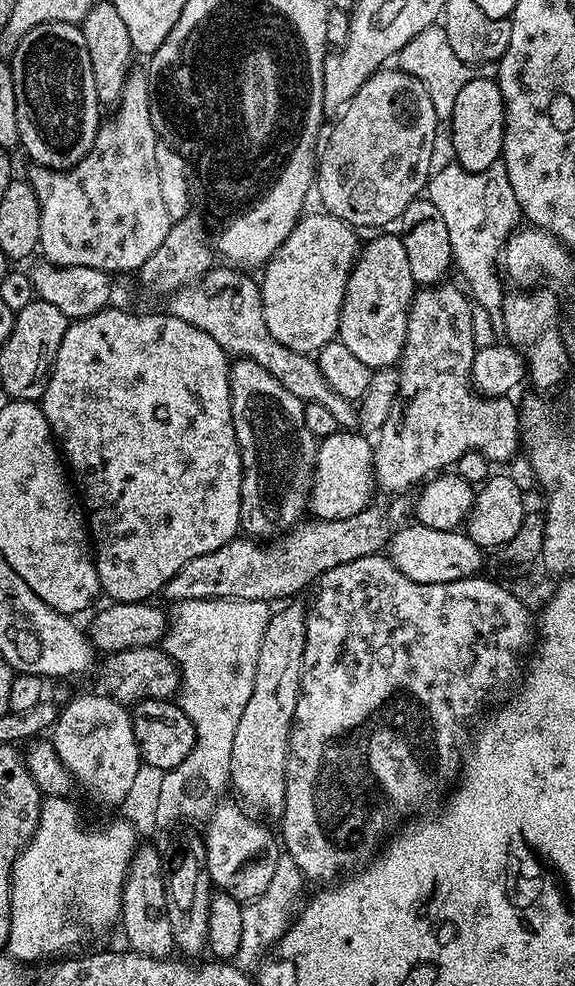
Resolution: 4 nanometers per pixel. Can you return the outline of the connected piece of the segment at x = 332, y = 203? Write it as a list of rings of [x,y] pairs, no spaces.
[[[384,66],[363,84],[358,94],[352,96],[339,116],[340,121],[333,126],[332,133],[327,133],[318,152],[315,195],[319,202],[324,203],[321,204],[323,211],[342,218],[357,230],[387,229],[384,227],[395,225],[410,202],[414,202],[428,187],[434,168],[432,155],[436,152],[438,127],[434,102],[430,102],[430,94],[418,78],[400,71],[399,67]]]

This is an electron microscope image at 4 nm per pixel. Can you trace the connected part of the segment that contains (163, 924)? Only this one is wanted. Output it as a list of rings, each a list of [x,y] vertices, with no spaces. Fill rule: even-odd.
[[[141,843],[128,867],[122,892],[119,927],[124,927],[124,936],[128,939],[127,947],[143,956],[153,956],[159,960],[171,957],[174,952],[174,934],[170,930],[170,914],[166,914],[166,871],[162,852],[152,844]]]

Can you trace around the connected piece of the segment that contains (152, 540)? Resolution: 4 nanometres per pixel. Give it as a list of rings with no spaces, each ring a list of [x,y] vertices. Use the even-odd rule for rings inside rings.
[[[109,306],[103,308],[98,314],[90,314],[81,320],[74,320],[69,323],[66,330],[66,338],[62,338],[62,346],[58,346],[58,358],[52,367],[52,373],[48,379],[48,385],[44,391],[42,407],[44,417],[52,427],[52,435],[62,453],[63,459],[66,461],[67,467],[70,469],[71,479],[74,481],[75,487],[78,489],[79,499],[82,501],[82,507],[86,513],[86,523],[90,533],[90,543],[96,558],[96,573],[100,579],[100,587],[103,595],[112,602],[125,604],[126,602],[134,602],[135,600],[147,601],[152,596],[159,593],[165,586],[166,582],[170,582],[170,578],[174,578],[178,574],[178,570],[182,570],[182,566],[186,566],[186,562],[190,562],[190,558],[202,558],[202,554],[210,554],[210,550],[218,550],[218,546],[226,546],[226,542],[237,539],[238,533],[241,531],[240,526],[240,491],[242,490],[242,458],[240,457],[240,447],[238,446],[238,438],[234,434],[234,418],[232,417],[232,399],[230,398],[230,367],[229,353],[225,352],[222,346],[218,346],[218,342],[214,342],[214,338],[210,338],[210,334],[205,334],[202,330],[198,330],[198,326],[190,326],[190,322],[182,322],[182,318],[174,316],[174,322],[166,322],[166,338],[160,340],[160,336],[154,340],[156,342],[156,352],[152,354],[152,360],[148,360],[148,366],[144,366],[146,372],[142,372],[142,380],[134,382],[132,386],[120,390],[120,306]]]

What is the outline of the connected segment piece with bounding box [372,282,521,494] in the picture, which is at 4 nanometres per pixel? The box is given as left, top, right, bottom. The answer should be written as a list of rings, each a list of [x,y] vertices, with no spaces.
[[[439,282],[431,286],[424,286],[413,295],[412,305],[408,311],[408,325],[406,326],[406,342],[404,353],[400,356],[398,369],[400,371],[400,391],[398,397],[398,410],[393,410],[386,418],[385,424],[381,426],[378,435],[374,440],[372,450],[372,470],[374,473],[374,484],[387,494],[404,494],[414,484],[419,485],[433,474],[441,470],[448,470],[455,465],[458,458],[467,452],[480,452],[490,462],[496,460],[508,460],[521,447],[520,442],[520,414],[515,403],[511,404],[508,396],[482,396],[472,387],[472,363],[477,347],[474,342],[474,326],[470,326],[470,314],[472,313],[473,301],[466,295],[463,287],[455,288],[449,282]]]

